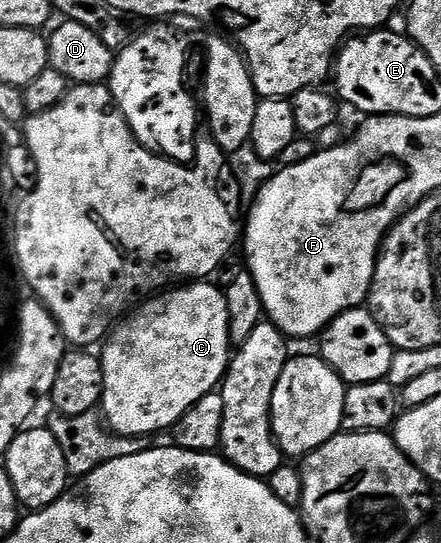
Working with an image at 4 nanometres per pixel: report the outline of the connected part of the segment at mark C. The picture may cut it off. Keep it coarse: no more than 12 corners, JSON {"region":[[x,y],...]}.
{"region":[[148,298],[99,353],[99,409],[149,439],[220,386],[227,299]]}

